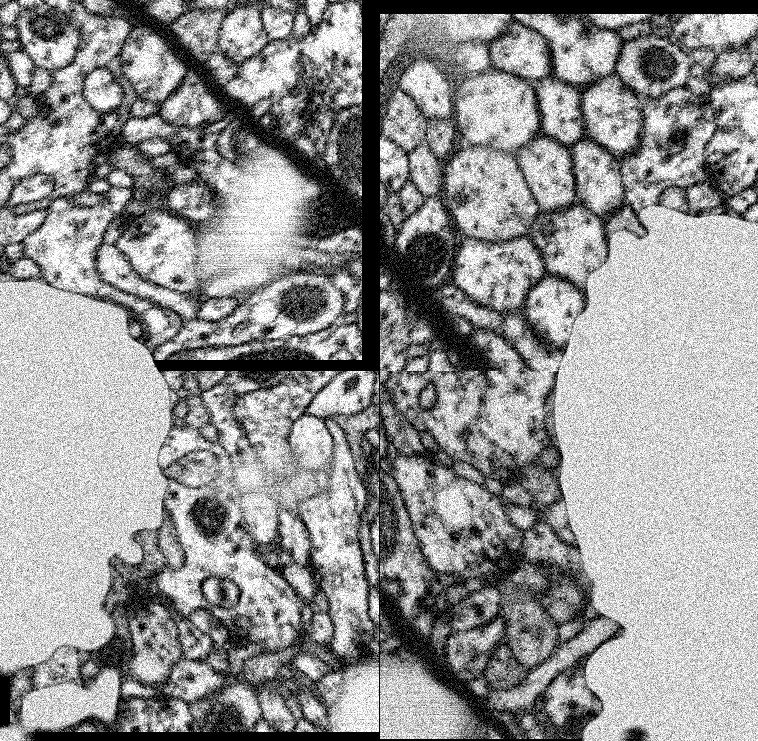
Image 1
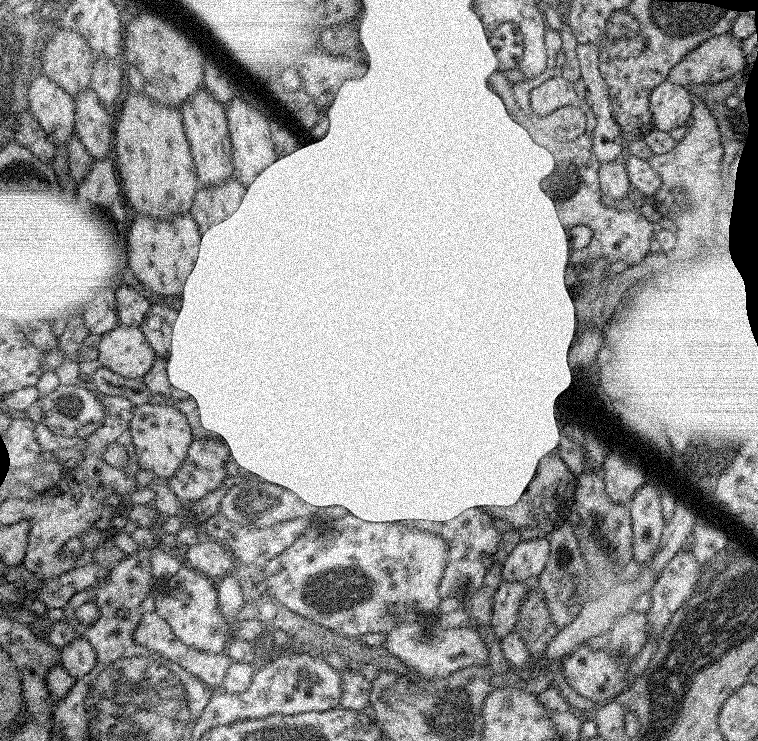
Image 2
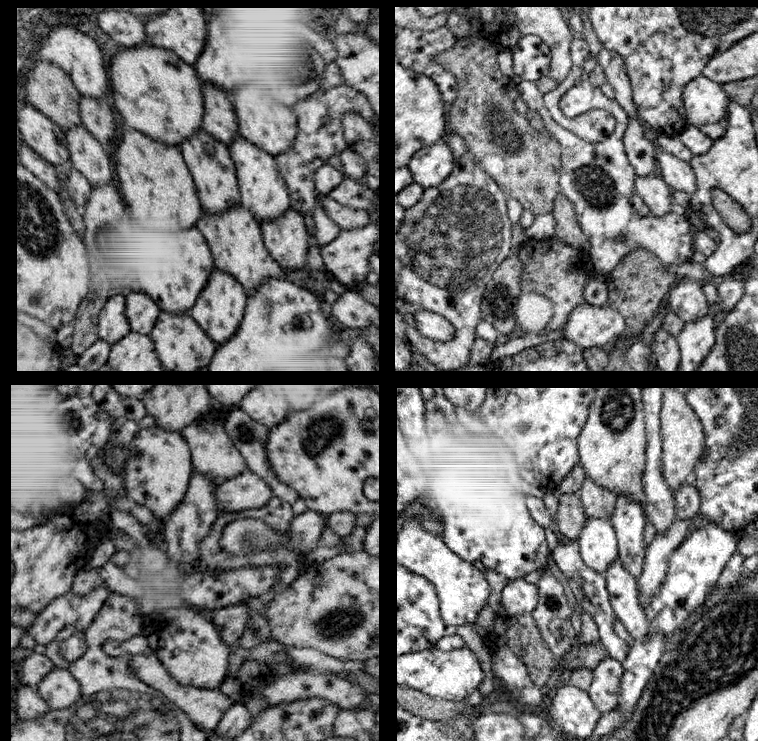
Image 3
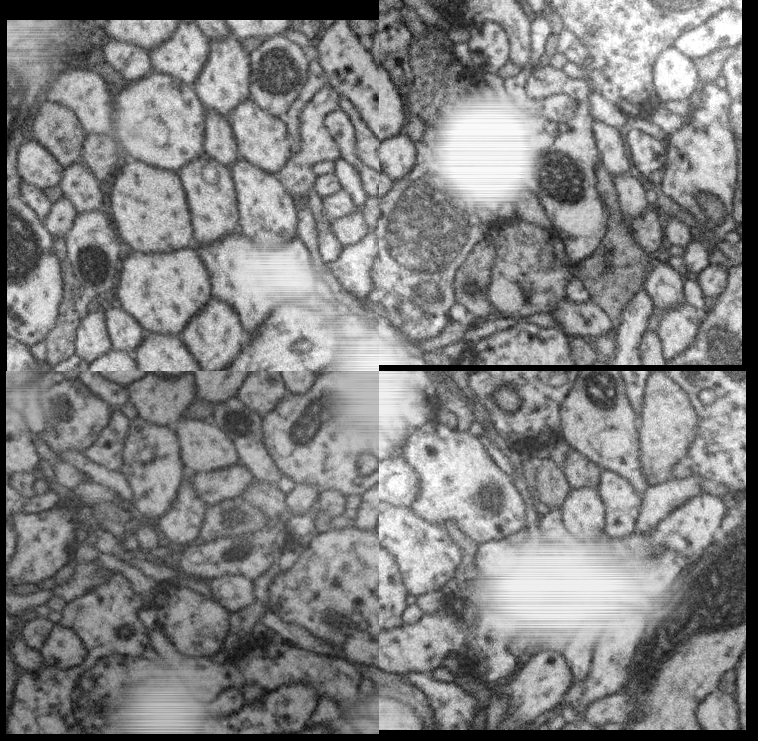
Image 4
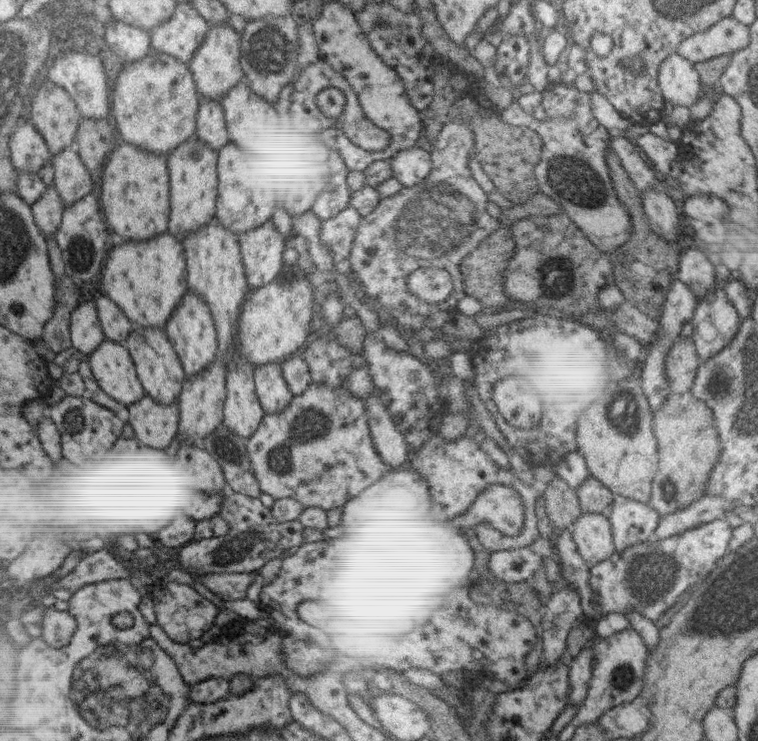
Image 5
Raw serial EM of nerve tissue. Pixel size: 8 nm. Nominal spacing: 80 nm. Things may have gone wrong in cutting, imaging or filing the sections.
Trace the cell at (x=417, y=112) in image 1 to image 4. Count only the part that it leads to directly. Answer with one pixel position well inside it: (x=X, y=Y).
(x=56, y=126)

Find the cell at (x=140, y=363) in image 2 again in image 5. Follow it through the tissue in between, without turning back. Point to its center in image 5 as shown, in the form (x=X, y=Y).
(x=114, y=370)

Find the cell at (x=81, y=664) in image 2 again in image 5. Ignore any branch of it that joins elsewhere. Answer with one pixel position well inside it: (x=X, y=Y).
(x=59, y=627)

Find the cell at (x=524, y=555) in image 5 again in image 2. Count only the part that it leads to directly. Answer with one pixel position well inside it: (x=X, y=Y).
(x=525, y=562)

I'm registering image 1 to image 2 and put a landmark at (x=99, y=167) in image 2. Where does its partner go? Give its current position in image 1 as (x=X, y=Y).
(x=432, y=210)

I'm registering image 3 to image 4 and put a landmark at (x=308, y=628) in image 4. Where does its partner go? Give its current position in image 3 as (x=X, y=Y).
(x=317, y=649)

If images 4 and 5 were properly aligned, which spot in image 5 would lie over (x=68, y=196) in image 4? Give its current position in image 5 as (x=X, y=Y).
(x=56, y=177)

